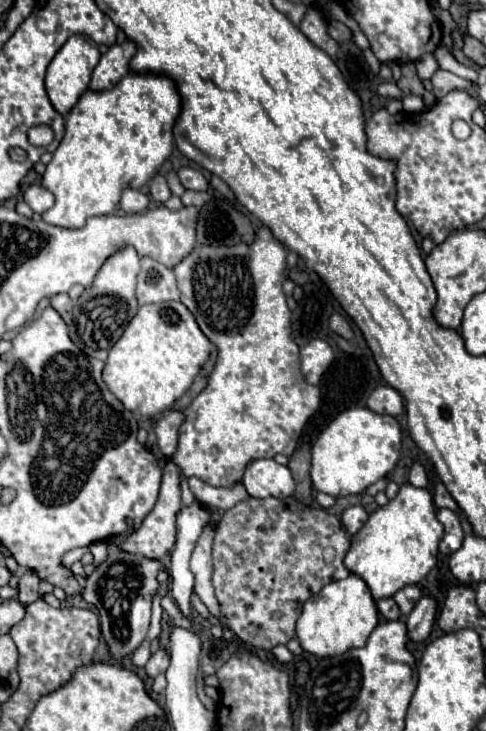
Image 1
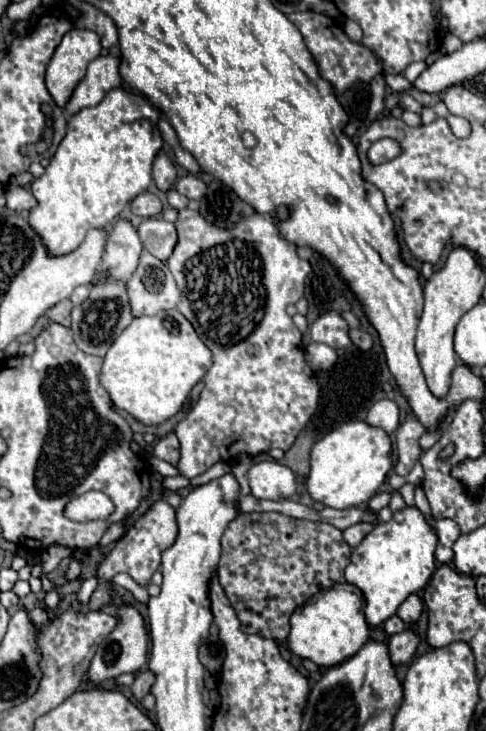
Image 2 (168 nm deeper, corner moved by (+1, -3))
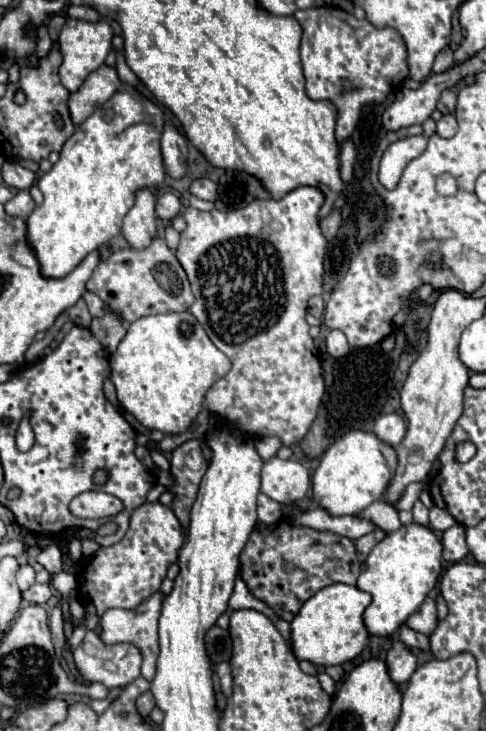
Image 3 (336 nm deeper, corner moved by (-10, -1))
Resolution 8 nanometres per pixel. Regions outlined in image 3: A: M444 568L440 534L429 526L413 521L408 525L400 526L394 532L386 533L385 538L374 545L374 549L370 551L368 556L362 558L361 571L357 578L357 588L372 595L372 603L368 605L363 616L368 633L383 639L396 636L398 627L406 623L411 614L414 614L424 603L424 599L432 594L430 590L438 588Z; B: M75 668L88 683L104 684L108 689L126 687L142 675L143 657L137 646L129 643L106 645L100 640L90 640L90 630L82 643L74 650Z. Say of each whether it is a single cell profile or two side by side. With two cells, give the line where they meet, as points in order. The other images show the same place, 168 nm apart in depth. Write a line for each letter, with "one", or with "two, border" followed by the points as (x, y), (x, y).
A: one
B: one

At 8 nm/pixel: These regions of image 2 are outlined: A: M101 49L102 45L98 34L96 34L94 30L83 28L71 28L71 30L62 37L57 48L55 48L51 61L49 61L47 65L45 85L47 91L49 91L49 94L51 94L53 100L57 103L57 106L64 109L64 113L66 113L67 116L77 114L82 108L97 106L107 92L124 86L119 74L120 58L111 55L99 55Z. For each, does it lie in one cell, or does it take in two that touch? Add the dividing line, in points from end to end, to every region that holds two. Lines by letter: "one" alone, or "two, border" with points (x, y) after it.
A: two, border (99, 55), (87, 66), (83, 77), (72, 90), (64, 108)

